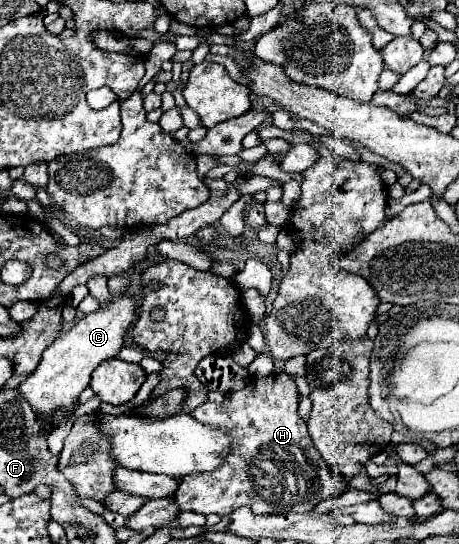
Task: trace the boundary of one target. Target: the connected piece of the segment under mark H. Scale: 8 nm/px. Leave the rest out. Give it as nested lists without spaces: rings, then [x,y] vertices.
[[[271,373],[263,379],[251,379],[243,389],[225,395],[223,403],[211,403],[205,401],[201,407],[197,407],[191,415],[213,427],[227,429],[231,433],[231,453],[227,455],[225,463],[211,471],[211,473],[199,473],[183,477],[175,501],[179,503],[181,511],[195,511],[195,513],[217,513],[217,515],[229,515],[239,507],[251,507],[257,515],[279,515],[285,511],[293,513],[305,513],[311,511],[319,501],[335,499],[347,491],[345,481],[339,475],[333,475],[329,471],[329,463],[317,455],[317,449],[313,447],[313,441],[309,439],[309,431],[305,421],[297,413],[299,409],[299,393],[295,387],[295,379],[287,377],[285,373]]]

